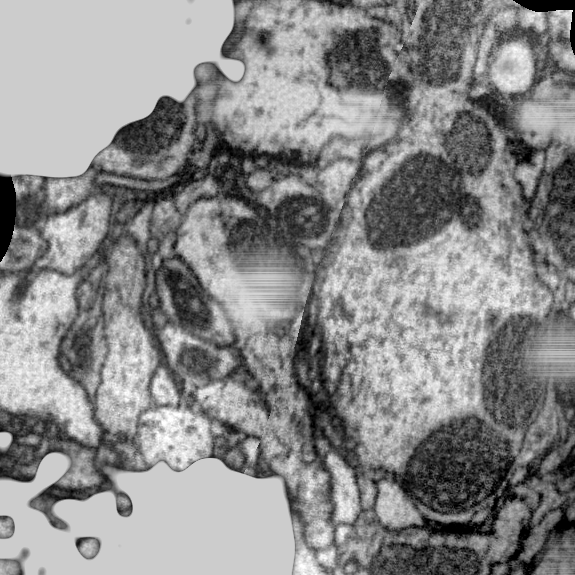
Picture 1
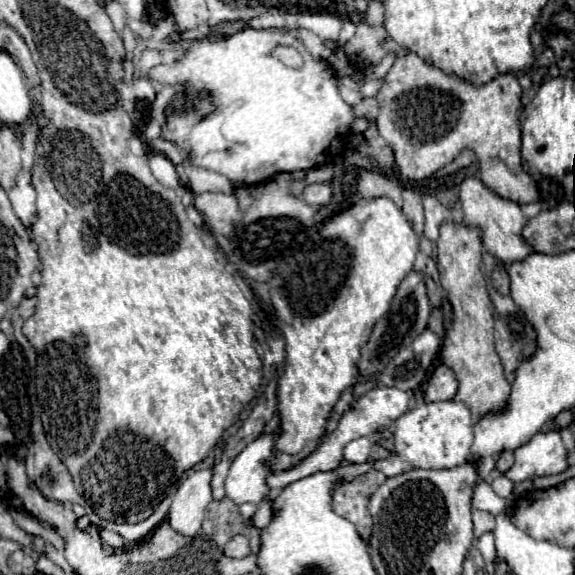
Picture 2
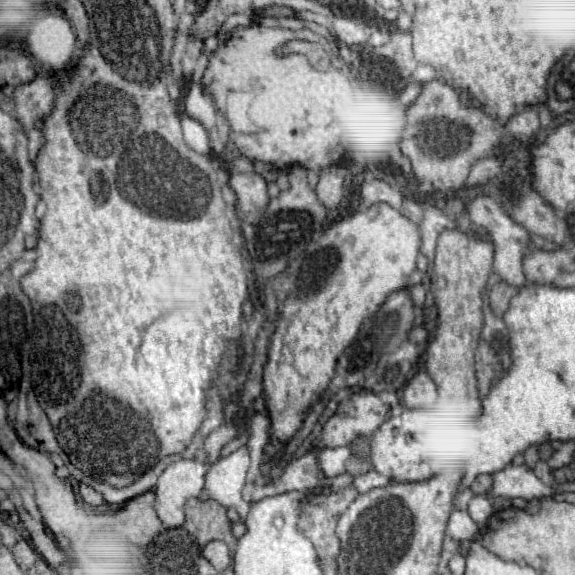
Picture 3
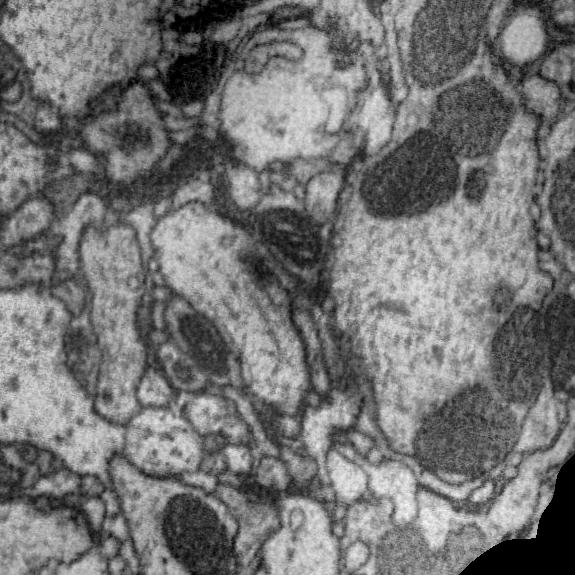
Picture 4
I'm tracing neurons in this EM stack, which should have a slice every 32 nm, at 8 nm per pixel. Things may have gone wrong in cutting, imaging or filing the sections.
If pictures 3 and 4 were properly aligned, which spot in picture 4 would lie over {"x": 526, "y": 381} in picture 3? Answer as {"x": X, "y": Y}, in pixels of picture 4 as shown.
{"x": 48, "y": 381}

